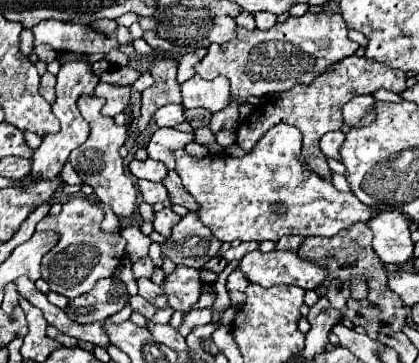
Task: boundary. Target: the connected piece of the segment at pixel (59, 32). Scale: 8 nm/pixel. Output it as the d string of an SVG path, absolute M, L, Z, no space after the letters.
M44 20L32 28L34 44L48 44L58 52L96 54L102 52L104 60L114 66L128 66L128 56L118 50L114 38L97 32L88 24Z

